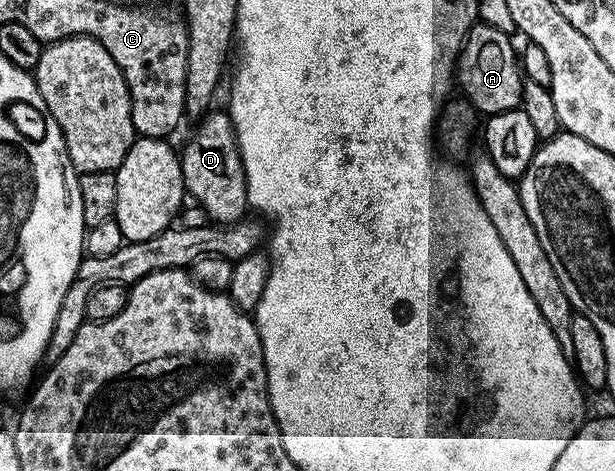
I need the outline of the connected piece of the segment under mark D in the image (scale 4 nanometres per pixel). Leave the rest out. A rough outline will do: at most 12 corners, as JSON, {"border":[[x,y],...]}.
{"border":[[226,110],[181,147],[183,186],[212,223],[248,214],[247,178]]}

